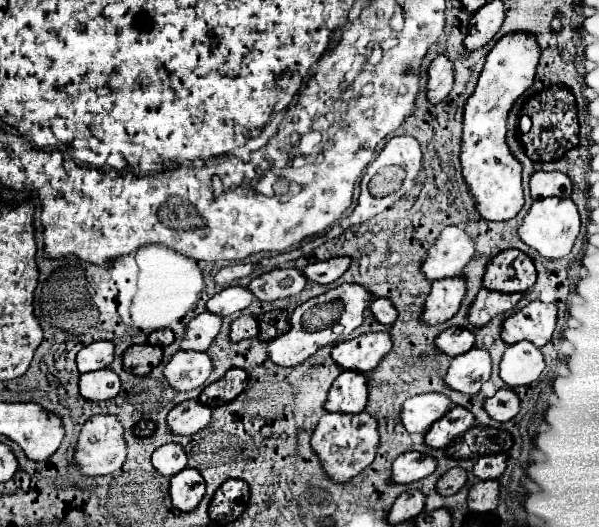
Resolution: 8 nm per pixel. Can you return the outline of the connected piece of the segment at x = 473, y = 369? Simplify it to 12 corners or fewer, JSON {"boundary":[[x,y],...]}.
{"boundary":[[472,347],[456,355],[446,383],[466,395],[490,379],[492,359]]}

